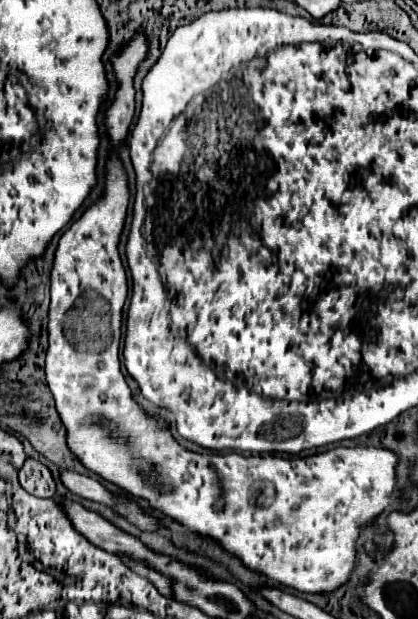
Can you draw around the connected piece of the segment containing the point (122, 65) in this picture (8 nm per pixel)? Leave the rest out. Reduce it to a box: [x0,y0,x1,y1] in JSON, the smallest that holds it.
[46,32,400,594]

